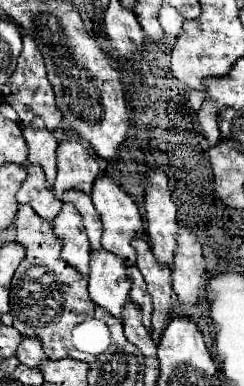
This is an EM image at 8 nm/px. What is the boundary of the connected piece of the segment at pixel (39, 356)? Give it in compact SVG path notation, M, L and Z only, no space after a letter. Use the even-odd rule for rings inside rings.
M23 338L23 344L17 350L17 358L19 362L37 368L41 362L47 360L47 354L41 348L41 342L37 338Z

